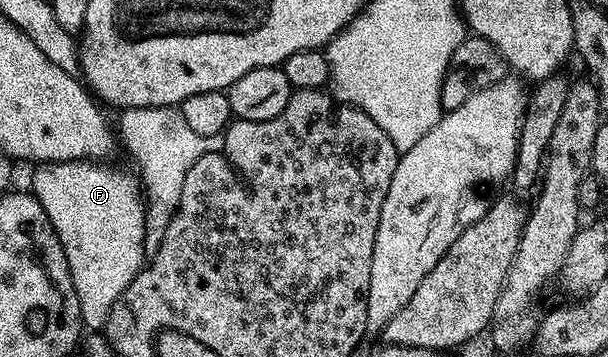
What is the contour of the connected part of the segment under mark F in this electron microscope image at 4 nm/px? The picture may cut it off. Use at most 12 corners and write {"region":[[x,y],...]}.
{"region":[[99,161],[30,187],[65,249],[83,326],[145,266],[140,184]]}

